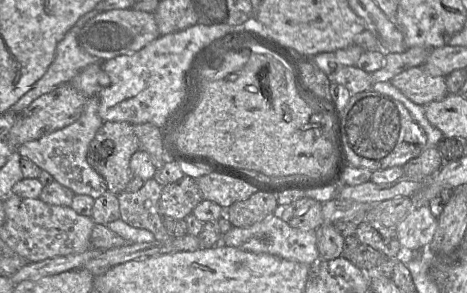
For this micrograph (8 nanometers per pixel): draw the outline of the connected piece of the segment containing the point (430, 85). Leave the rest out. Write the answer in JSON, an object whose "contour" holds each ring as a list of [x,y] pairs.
{"contour":[[[423,64],[399,73],[389,82],[415,104],[426,106],[448,95],[445,77],[432,75]]]}

